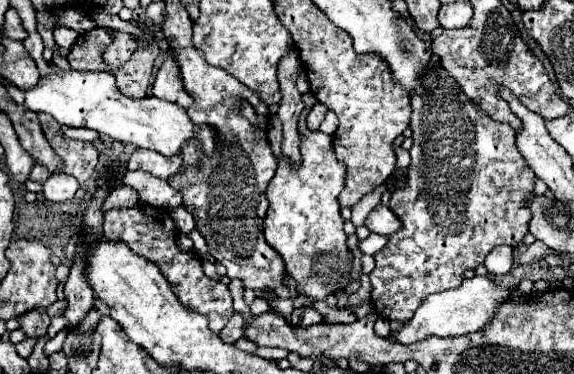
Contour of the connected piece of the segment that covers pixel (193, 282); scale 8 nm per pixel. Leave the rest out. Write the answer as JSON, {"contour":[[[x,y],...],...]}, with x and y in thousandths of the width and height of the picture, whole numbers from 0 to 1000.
{"contour":[[[240,545],[237,556],[192,561],[181,572],[181,631],[192,642],[220,642],[220,652],[226,652],[233,674],[244,674],[244,684],[258,684],[258,695],[268,695],[321,824],[355,840],[366,856],[366,877],[380,888],[408,845],[401,775],[383,749],[369,749],[352,727],[352,701],[338,674],[310,668],[307,626],[310,615],[296,583],[296,567],[282,567],[282,556]]]}

